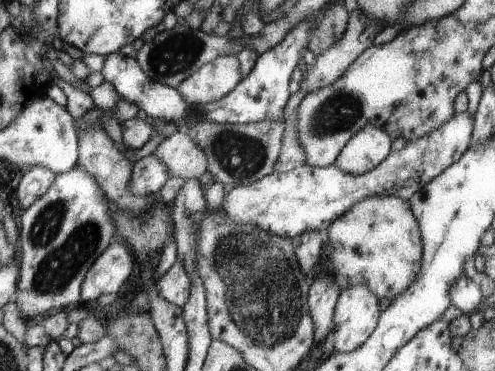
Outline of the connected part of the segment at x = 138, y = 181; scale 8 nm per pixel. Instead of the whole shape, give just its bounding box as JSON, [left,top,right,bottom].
[129,155,170,196]

